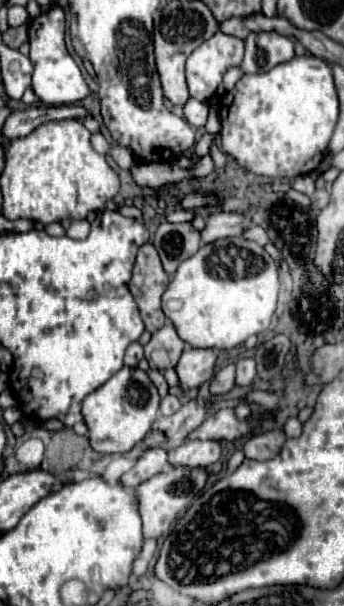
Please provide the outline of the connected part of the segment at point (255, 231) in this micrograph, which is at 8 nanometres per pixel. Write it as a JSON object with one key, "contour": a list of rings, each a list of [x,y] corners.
{"contour":[[[249,226],[249,228],[245,228],[245,232],[243,232],[243,238],[247,238],[247,240],[253,240],[253,242],[257,242],[257,244],[261,244],[261,246],[265,246],[265,244],[269,242],[269,238],[267,238],[267,232],[265,232],[261,226]]]}

